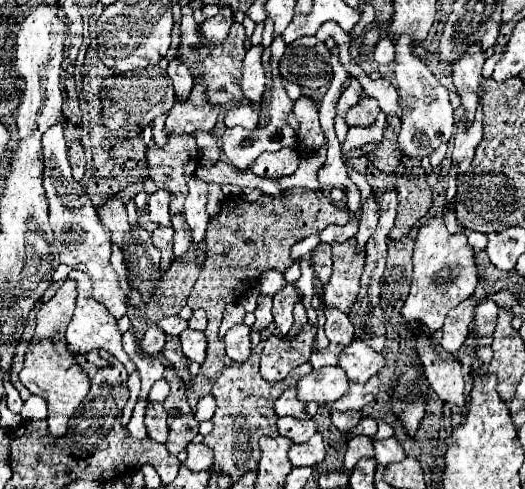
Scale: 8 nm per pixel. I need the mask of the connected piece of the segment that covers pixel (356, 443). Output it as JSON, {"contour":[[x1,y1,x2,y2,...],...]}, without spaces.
{"contour":[[353,436,347,444,347,452,345,452,345,468,351,472,355,468,355,464,361,458,373,458,373,442,367,436]]}

